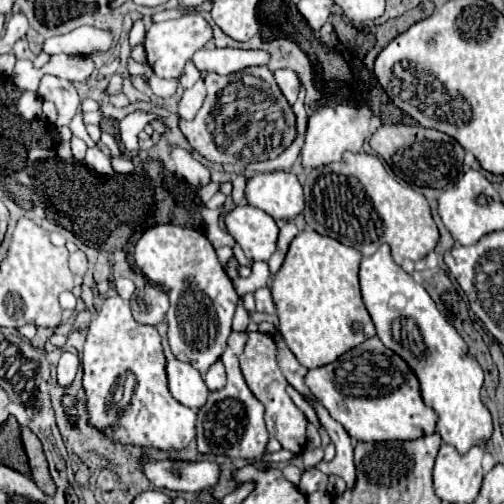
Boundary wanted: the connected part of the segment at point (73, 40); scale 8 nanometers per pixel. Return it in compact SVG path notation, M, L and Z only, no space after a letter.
M78 27L66 35L46 39L44 53L48 55L56 55L56 53L92 55L92 53L106 51L110 45L112 45L112 37L108 31L92 29L92 27Z

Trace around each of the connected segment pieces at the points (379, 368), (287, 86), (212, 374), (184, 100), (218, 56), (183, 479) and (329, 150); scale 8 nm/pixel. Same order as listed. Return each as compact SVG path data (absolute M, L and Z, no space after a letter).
M378 337L366 339L334 363L310 369L306 385L356 441L418 439L436 429L436 413L424 405L414 373Z
M276 69L274 77L276 77L276 83L282 89L284 97L288 99L288 103L294 105L294 101L298 97L298 75L292 69Z
M216 361L216 363L206 371L204 383L208 385L210 391L216 391L216 389L220 389L220 387L226 383L226 371L224 371L222 361Z
M198 79L194 87L182 91L182 97L178 101L178 115L182 119L192 119L196 111L202 107L204 97L206 97L206 87L204 87L204 81Z
M200 49L192 57L196 69L214 71L220 75L230 75L234 71L242 71L252 65L266 65L266 61L268 61L268 53L264 49Z
M158 461L146 465L148 479L156 489L172 491L202 491L214 487L220 475L220 467L212 461L200 463L180 463L180 461Z
M334 105L334 107L320 107L308 117L308 129L306 129L306 141L302 147L302 165L306 167L320 167L328 165L332 161L340 161L344 151L358 153L364 145L364 141L370 137L368 131L370 123L370 109L366 105L352 107L352 105Z

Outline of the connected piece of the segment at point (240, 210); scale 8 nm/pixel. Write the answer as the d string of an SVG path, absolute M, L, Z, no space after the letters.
M236 205L232 211L224 213L224 223L248 259L268 261L272 257L278 227L268 213L250 205Z

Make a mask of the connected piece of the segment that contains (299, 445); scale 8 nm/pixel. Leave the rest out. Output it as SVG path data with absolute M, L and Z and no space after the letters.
M250 333L244 353L240 355L240 369L254 397L266 407L268 433L276 437L284 449L290 449L292 453L300 453L306 445L306 417L286 393L286 379L276 363L274 339L264 333Z

